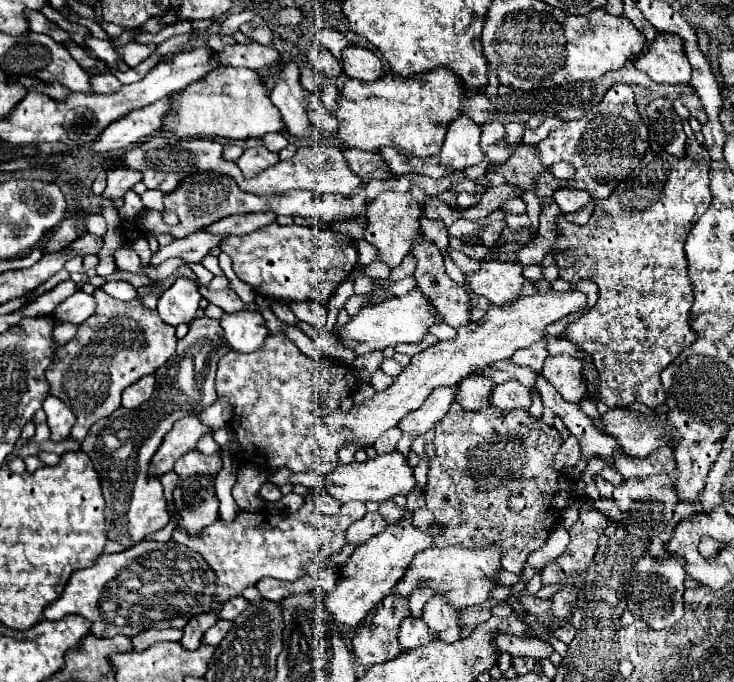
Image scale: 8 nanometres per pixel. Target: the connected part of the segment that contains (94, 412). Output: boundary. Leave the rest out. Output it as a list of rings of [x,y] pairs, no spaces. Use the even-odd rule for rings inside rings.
[[[95,288],[93,292],[97,308],[95,314],[89,316],[77,330],[75,338],[69,340],[65,346],[61,346],[55,352],[55,360],[51,364],[51,368],[47,368],[47,382],[51,384],[51,392],[53,396],[61,398],[71,412],[75,414],[77,422],[71,430],[71,438],[81,442],[87,436],[87,430],[91,428],[91,424],[95,424],[95,420],[101,420],[105,416],[109,416],[111,412],[115,412],[121,406],[121,392],[137,382],[139,378],[153,374],[159,366],[163,366],[173,354],[175,354],[175,328],[171,328],[169,324],[165,324],[157,310],[149,310],[145,308],[137,298],[129,300],[129,302],[121,302],[111,298],[105,290]]]

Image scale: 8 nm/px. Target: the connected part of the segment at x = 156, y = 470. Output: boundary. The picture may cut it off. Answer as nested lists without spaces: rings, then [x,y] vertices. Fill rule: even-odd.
[[[187,416],[185,420],[177,420],[175,428],[171,428],[171,432],[167,432],[167,436],[163,438],[163,446],[159,446],[159,452],[155,452],[153,460],[151,460],[151,476],[161,478],[163,474],[173,470],[173,464],[179,456],[183,456],[187,450],[197,446],[197,440],[207,434],[213,432],[211,428],[199,424],[199,418]]]

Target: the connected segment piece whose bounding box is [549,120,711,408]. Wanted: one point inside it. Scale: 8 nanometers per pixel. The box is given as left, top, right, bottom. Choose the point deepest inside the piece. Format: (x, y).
(632, 249)

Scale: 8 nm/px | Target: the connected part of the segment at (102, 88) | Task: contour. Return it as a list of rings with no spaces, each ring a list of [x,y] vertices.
[[[97,74],[97,76],[91,76],[91,88],[93,92],[97,94],[107,94],[107,92],[113,92],[121,86],[121,82],[111,76],[111,74]]]

